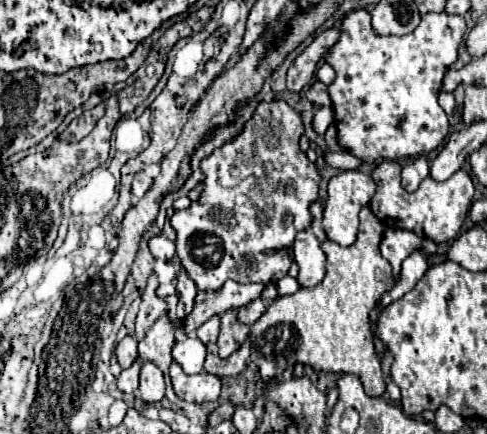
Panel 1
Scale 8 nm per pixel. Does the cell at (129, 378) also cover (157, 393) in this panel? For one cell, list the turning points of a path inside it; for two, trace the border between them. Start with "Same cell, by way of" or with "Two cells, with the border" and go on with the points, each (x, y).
Two cells, with the border (136, 393), (138, 391), (139, 385), (140, 366)

